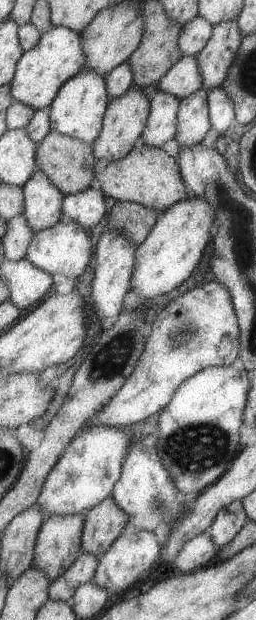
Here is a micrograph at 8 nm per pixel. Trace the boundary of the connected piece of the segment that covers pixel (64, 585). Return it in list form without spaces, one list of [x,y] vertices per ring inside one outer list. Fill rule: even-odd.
[[[82,552],[79,559],[61,575],[61,578],[52,581],[50,599],[71,601],[83,583],[94,581],[99,563],[99,557]]]

